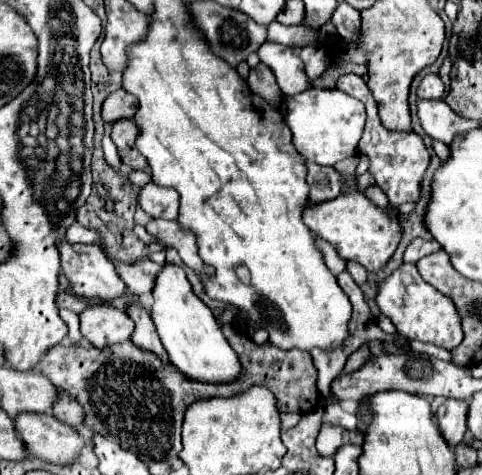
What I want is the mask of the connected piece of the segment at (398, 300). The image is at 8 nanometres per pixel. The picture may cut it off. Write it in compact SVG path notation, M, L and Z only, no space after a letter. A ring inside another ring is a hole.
M402 263L388 279L384 279L378 287L376 303L384 315L392 319L398 333L406 339L418 339L424 343L434 343L444 349L454 349L462 343L462 323L460 313L452 299L436 291L432 285L424 283L414 263Z

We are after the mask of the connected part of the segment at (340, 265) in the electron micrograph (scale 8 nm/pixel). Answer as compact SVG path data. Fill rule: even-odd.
M316 237L316 245L318 249L324 253L324 261L328 265L328 269L334 273L334 275L340 275L344 269L346 269L346 261L338 257L338 253L334 251L334 247L330 243L326 243L324 239L318 239Z

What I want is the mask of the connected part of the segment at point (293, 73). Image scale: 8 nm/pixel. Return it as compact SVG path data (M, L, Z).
M267 40L258 49L258 55L260 55L260 61L266 63L274 71L276 81L286 97L292 97L292 95L308 89L304 63L294 55L294 51L290 47L276 45Z

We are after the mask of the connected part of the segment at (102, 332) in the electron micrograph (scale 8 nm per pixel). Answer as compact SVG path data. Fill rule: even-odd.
M92 305L80 313L82 337L94 347L116 345L132 339L132 319L112 305Z

